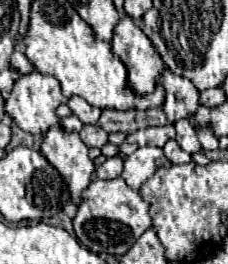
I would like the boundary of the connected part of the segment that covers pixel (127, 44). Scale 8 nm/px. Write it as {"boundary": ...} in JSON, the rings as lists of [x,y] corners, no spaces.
{"boundary":[[[130,16],[120,18],[114,26],[112,52],[126,64],[128,84],[134,92],[146,94],[154,90],[156,80],[164,70],[164,62]]]}

